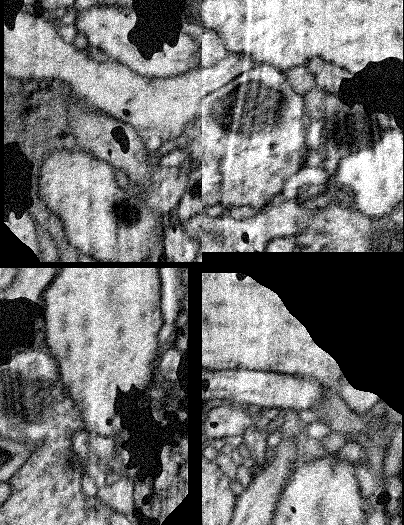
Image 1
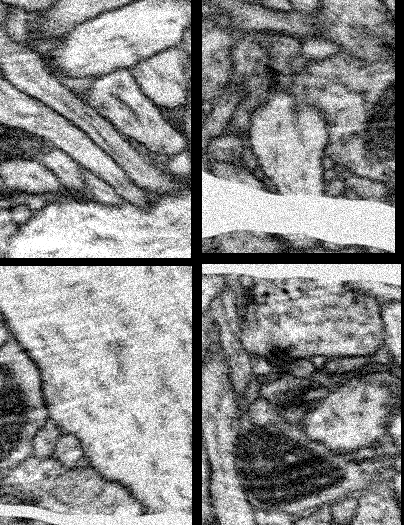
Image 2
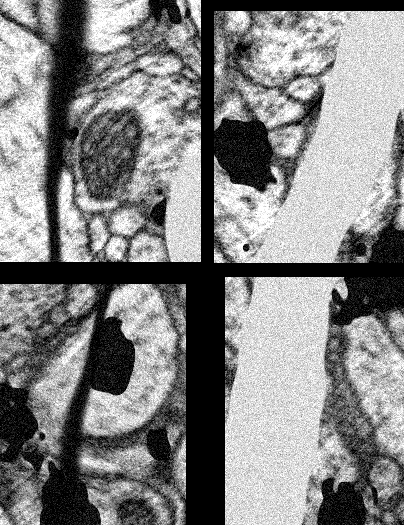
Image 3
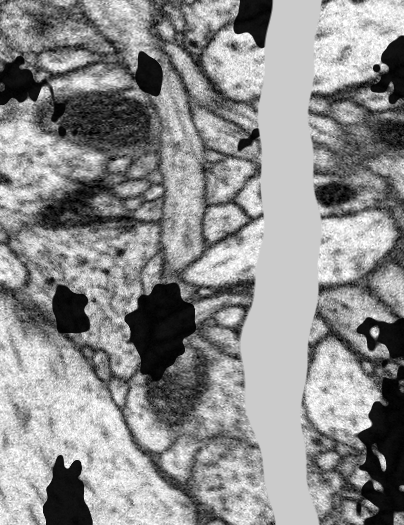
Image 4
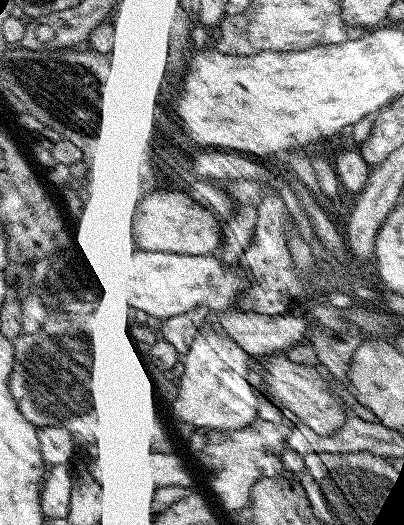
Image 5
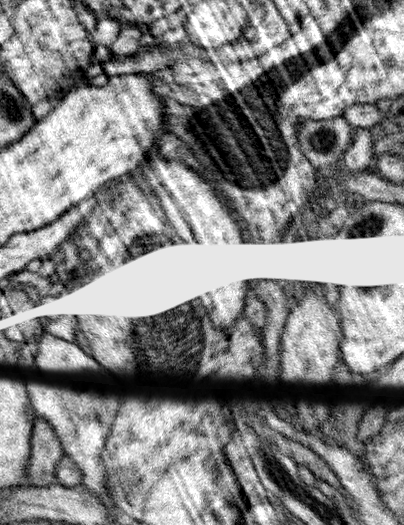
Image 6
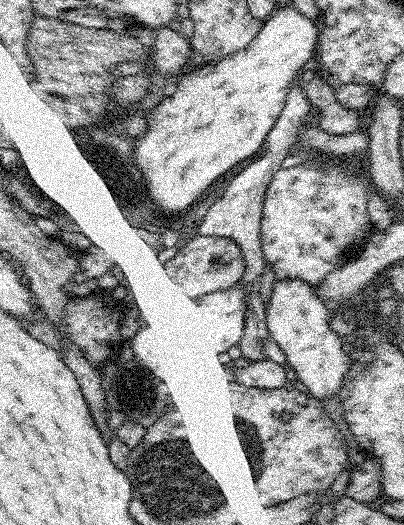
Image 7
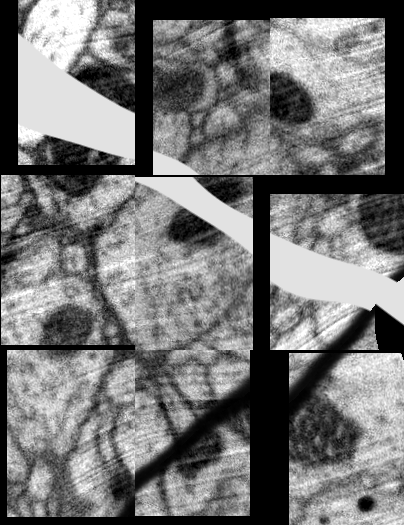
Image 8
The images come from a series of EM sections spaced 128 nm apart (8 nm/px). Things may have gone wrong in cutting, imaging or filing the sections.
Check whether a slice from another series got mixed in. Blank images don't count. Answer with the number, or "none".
8

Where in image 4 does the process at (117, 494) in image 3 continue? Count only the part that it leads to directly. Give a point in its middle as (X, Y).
(220, 221)

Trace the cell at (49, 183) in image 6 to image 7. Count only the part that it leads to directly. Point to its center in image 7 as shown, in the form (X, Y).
(223, 116)

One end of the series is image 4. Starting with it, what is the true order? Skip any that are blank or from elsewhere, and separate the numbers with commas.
4, 2, 5, 7, 3, 1, 6

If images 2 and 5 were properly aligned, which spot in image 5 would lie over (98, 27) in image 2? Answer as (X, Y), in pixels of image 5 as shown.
(226, 309)

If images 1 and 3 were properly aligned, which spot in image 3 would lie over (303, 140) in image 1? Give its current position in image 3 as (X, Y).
(100, 101)

